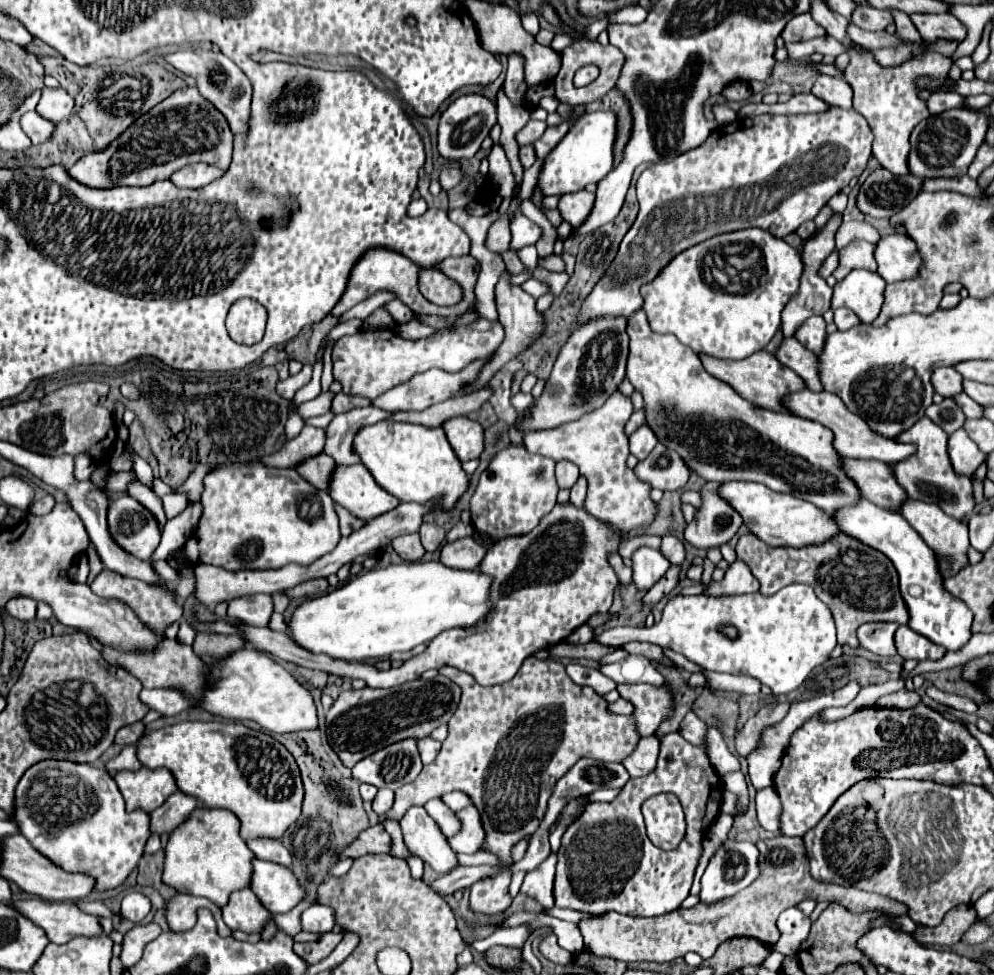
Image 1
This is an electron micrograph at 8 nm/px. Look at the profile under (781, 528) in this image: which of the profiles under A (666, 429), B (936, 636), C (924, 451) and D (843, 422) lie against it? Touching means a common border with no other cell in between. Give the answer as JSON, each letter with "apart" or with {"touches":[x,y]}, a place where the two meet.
{"A":{"touches":[781,492]},"B":{"touches":[837,523]},"C":"apart","D":"apart"}

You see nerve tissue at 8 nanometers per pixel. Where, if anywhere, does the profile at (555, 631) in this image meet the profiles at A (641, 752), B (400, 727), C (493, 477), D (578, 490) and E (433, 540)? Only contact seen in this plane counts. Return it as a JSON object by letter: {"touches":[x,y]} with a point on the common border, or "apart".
{"A":"apart","B":{"touches":[392,687]},"C":{"touches":[529,530]},"D":{"touches":[575,505]},"E":"apart"}

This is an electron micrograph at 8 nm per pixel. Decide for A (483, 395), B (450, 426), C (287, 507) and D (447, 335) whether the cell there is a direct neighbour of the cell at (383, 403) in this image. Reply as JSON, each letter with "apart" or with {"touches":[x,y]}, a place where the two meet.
{"A":{"touches":[426,407]},"B":"apart","C":"apart","D":{"touches":[425,372]}}

